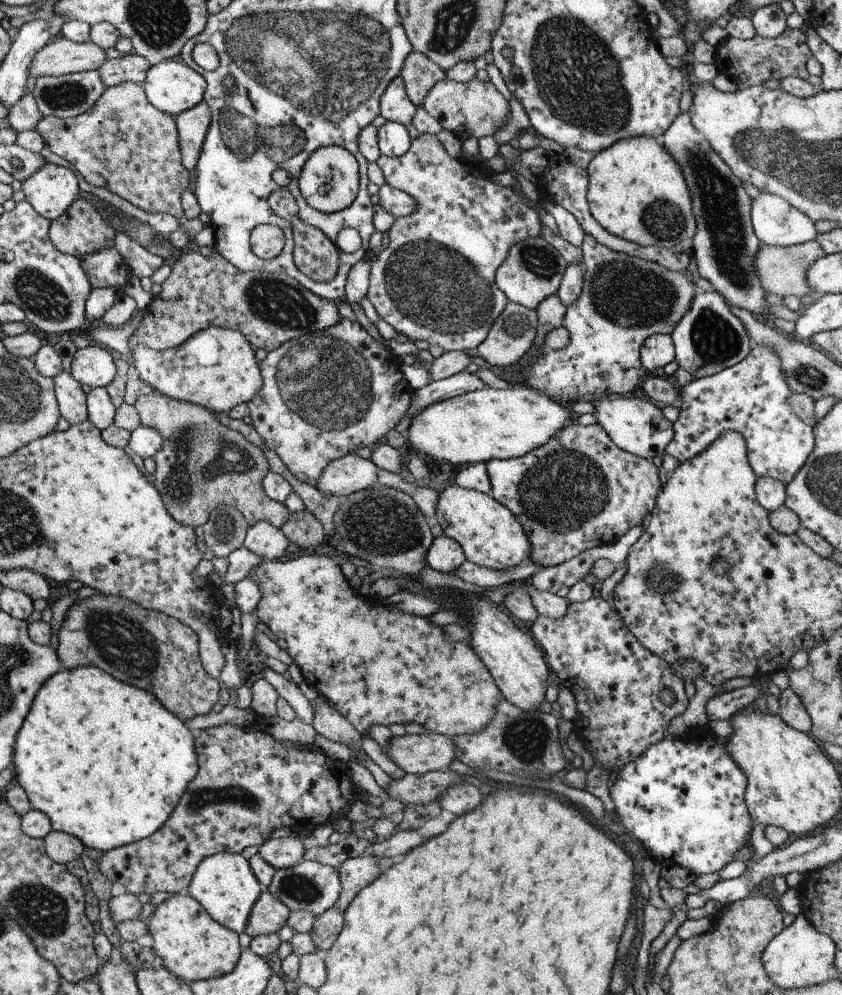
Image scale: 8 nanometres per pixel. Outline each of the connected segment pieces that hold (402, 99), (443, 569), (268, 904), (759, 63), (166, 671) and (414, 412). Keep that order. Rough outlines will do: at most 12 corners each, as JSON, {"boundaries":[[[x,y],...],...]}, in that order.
{"boundaries":[[[399,75],[389,82],[378,102],[385,121],[410,126],[416,107],[408,100]],[[446,535],[432,540],[425,563],[451,573],[466,559],[461,546]],[[263,891],[249,914],[251,938],[277,933],[290,911]],[[806,36],[727,37],[717,72],[739,89],[806,79]],[[98,593],[67,608],[60,669],[99,668],[184,722],[222,687],[196,633]],[[460,371],[413,391],[406,413],[413,419],[431,404],[484,387]]]}

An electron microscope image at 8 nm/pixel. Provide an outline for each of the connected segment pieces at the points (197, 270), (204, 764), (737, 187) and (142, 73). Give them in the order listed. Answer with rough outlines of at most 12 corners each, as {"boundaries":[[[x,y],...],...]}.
{"boundaries":[[[179,253],[128,347],[238,331],[269,353],[337,304],[281,273]],[[266,718],[194,732],[196,776],[156,832],[105,852],[131,895],[175,895],[213,853],[311,831],[347,764]],[[680,113],[677,164],[700,282],[772,325],[742,181]],[[130,53],[106,59],[96,72],[105,87],[142,84],[149,68]]]}

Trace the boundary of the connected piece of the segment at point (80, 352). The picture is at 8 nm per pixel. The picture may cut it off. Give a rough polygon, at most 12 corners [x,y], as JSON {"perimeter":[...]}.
{"perimeter":[[97,344],[77,349],[69,374],[90,389],[116,372],[112,352]]}

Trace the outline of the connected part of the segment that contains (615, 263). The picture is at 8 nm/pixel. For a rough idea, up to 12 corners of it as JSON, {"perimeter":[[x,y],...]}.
{"perimeter":[[585,235],[568,344],[532,353],[551,399],[631,394],[641,344],[701,287]]}

